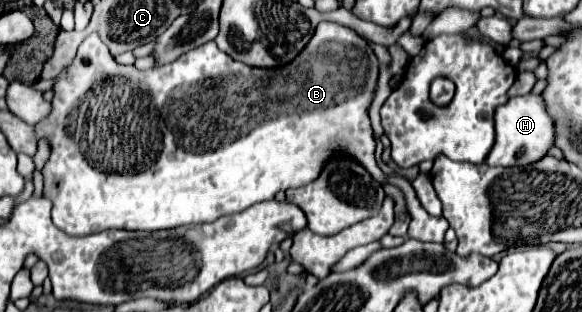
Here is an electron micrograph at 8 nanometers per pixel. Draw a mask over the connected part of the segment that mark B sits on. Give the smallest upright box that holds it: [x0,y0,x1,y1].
[35,21,449,243]

